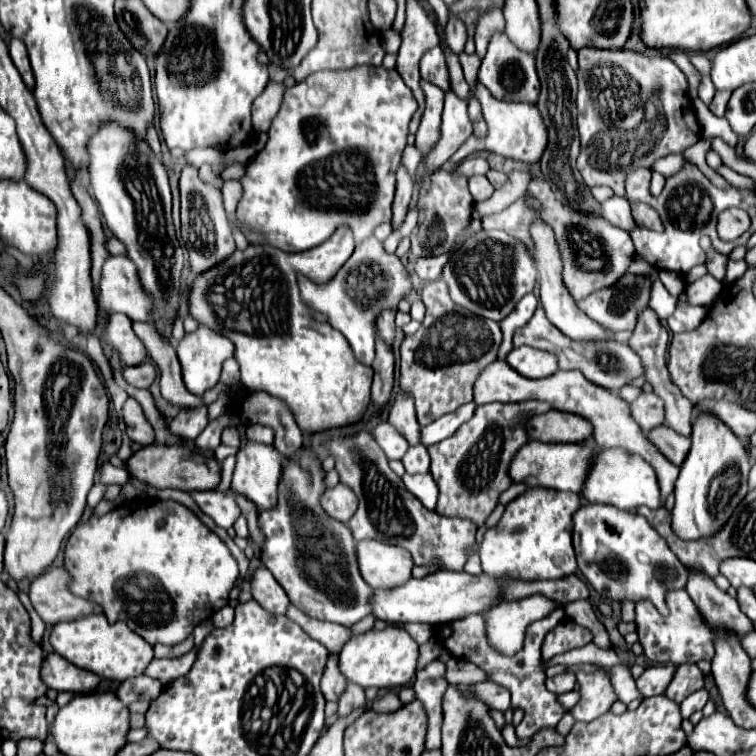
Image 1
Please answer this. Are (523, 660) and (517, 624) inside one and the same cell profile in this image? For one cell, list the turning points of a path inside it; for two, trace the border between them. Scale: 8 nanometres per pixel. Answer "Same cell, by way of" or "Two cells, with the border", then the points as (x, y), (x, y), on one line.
Two cells, with the border (493, 646), (500, 653), (506, 655), (516, 654), (523, 648), (527, 626), (531, 622), (535, 622), (535, 620), (544, 618)

